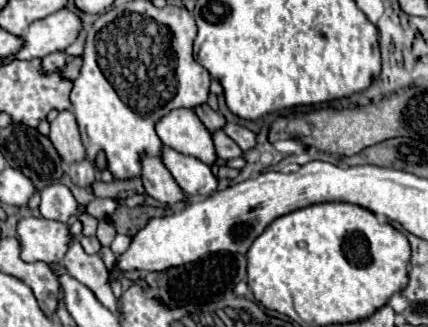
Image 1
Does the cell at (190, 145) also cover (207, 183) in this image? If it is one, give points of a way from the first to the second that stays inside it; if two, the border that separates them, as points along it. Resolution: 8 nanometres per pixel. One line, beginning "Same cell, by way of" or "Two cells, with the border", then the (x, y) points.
Two cells, with the border (163, 146), (171, 147), (184, 155), (196, 157), (196, 159), (200, 159), (202, 163), (206, 163), (206, 165), (209, 165), (216, 171)

